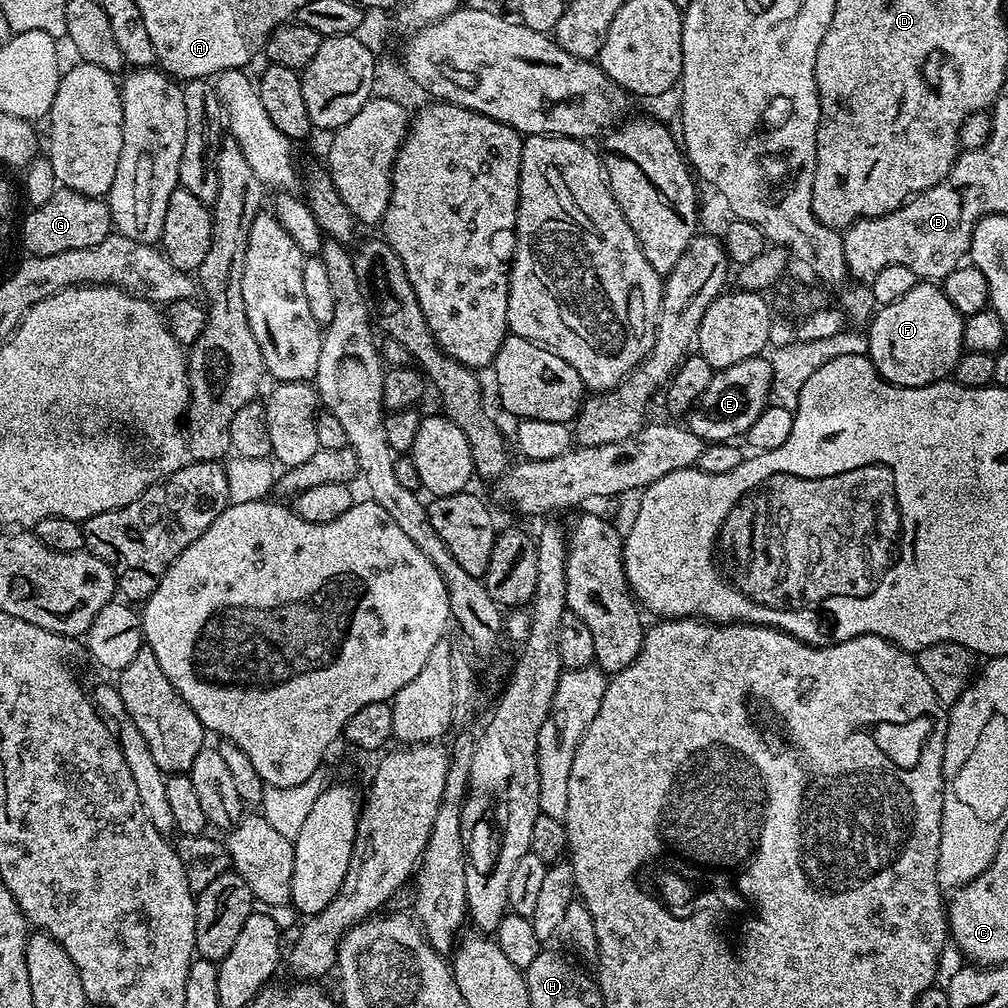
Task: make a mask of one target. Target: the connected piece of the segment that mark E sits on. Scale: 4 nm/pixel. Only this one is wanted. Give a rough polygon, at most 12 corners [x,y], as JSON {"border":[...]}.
{"border":[[751,356],[713,375],[686,413],[705,442],[732,442],[772,396],[771,362]]}

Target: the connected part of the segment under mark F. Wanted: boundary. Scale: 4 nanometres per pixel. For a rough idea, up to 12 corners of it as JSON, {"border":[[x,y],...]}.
{"border":[[917,282],[867,328],[868,359],[903,388],[945,379],[964,317]]}

